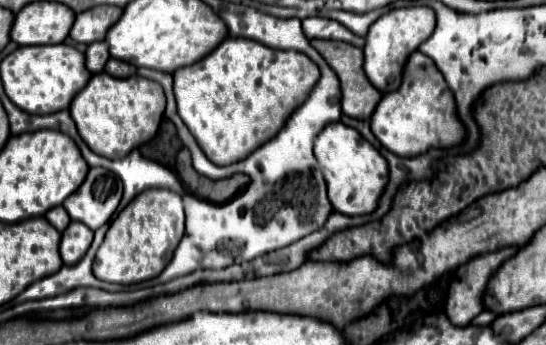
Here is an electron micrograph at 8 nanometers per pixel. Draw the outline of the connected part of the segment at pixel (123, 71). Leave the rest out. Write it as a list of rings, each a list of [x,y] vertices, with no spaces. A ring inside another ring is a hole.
[[[111,58],[109,64],[105,66],[105,72],[111,74],[111,76],[115,76],[115,78],[127,78],[127,76],[133,76],[137,72],[137,68],[131,66],[131,64],[127,64],[127,62],[123,62],[123,60]]]

